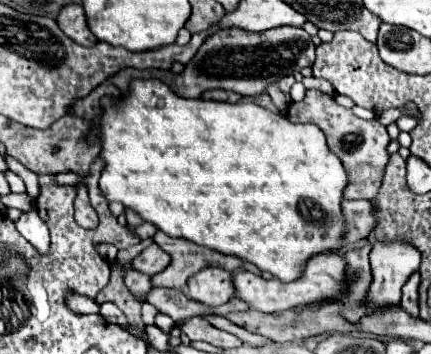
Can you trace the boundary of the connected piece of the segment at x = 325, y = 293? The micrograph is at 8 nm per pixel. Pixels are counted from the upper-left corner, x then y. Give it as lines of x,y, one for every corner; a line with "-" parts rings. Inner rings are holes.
314,255
306,261
306,269
294,283
284,283
280,279
264,279
260,275
254,275
250,271
238,271
232,275
232,285
236,289
236,299
242,299
248,303
250,309
258,309
262,313
280,313
298,305
310,305
310,303
322,303
340,299
344,293
342,279
346,277
346,265
340,255

